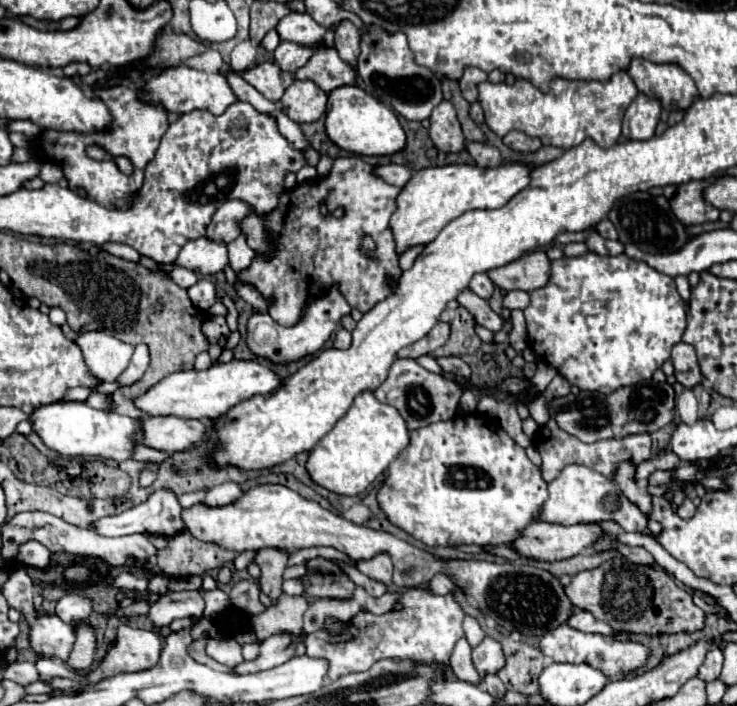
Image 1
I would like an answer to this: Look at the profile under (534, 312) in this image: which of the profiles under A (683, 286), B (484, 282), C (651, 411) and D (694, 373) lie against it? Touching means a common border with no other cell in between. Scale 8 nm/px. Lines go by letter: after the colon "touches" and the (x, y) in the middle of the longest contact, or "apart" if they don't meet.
A: touches (678, 293)
B: apart
C: touches (616, 388)
D: touches (672, 348)

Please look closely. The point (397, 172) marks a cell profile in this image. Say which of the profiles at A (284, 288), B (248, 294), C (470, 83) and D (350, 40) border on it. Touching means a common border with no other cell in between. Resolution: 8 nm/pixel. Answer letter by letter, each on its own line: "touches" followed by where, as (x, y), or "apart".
A: touches (384, 180)
B: apart
C: apart
D: apart

